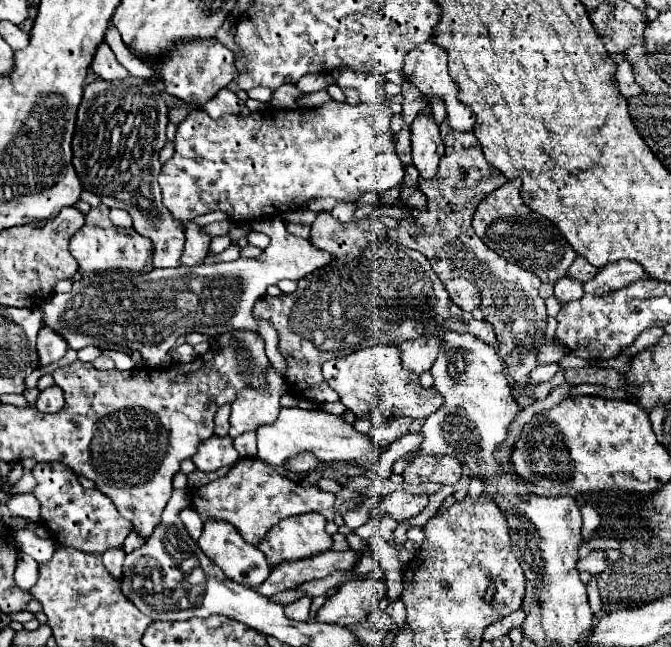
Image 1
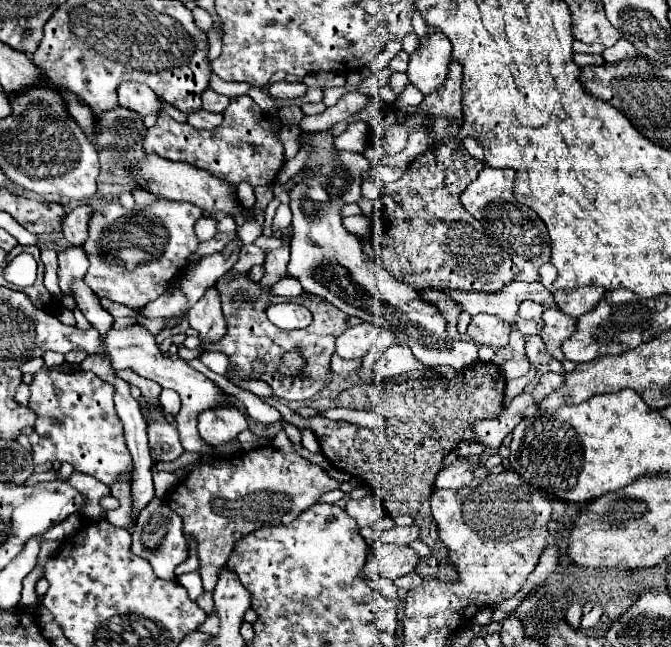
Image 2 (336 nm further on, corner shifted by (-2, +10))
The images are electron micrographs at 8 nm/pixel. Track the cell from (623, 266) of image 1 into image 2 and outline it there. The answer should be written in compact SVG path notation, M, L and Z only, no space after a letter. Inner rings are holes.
M583 286L583 288L575 288L575 290L553 292L555 304L559 306L559 310L563 310L567 316L571 316L575 320L581 314L595 308L595 304L603 298L603 294L605 294L605 290L597 288L597 286Z

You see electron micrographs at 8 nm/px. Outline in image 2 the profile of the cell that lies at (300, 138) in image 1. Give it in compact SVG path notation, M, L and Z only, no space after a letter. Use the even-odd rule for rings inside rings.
M235 96L223 112L225 120L215 130L197 130L189 124L179 124L167 114L159 114L155 126L147 130L145 154L157 154L167 160L187 162L197 168L209 170L221 180L237 186L239 182L249 182L251 186L273 184L279 170L283 168L283 146L279 138L273 136L273 118L263 114L251 96Z

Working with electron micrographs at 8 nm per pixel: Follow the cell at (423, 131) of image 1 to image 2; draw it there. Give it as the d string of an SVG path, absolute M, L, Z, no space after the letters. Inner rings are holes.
M427 28L427 40L419 42L417 50L411 54L407 76L423 92L429 94L447 78L447 68L451 62L451 42L443 32Z

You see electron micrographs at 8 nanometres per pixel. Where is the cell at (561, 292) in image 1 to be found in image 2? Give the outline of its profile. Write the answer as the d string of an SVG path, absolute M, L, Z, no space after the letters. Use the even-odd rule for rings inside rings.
M547 308L543 312L543 330L541 330L541 338L545 342L545 348L549 350L549 354L563 362L565 356L561 352L561 344L563 340L571 338L571 334L575 332L575 320L571 316L565 316L559 308Z

